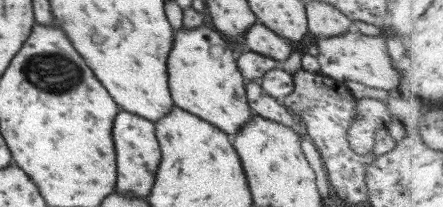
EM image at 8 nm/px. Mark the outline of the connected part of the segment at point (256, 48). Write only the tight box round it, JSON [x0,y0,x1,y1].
[241,21,291,63]

